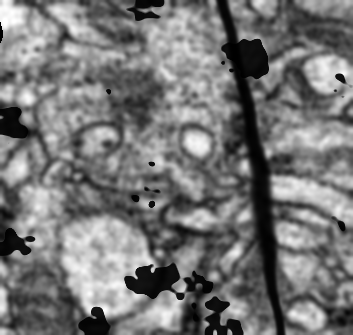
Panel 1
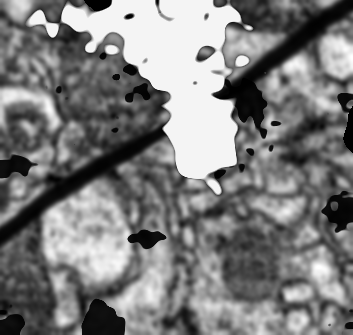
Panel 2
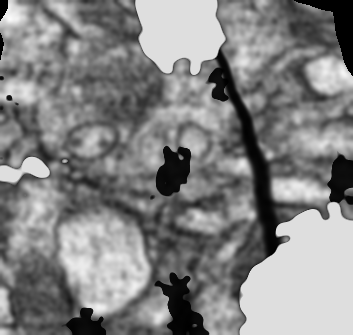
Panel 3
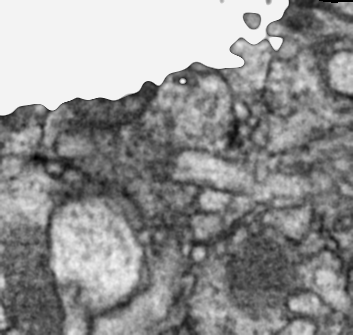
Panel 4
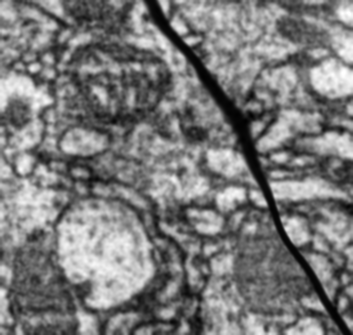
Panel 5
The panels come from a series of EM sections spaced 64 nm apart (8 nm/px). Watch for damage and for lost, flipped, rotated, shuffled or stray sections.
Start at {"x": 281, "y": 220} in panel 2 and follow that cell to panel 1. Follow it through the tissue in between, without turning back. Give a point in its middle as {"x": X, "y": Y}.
{"x": 296, "y": 237}

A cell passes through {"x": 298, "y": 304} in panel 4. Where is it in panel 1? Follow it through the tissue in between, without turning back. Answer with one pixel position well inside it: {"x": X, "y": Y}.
{"x": 305, "y": 312}

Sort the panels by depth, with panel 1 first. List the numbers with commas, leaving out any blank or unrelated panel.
1, 3, 5, 4, 2

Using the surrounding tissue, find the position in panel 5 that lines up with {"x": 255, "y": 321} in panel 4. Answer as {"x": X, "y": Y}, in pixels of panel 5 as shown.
{"x": 266, "y": 316}

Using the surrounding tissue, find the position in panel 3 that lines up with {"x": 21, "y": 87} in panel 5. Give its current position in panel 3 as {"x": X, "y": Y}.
{"x": 27, "y": 87}

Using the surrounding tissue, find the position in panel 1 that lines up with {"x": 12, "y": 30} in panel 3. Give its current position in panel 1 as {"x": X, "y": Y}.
{"x": 8, "y": 32}

